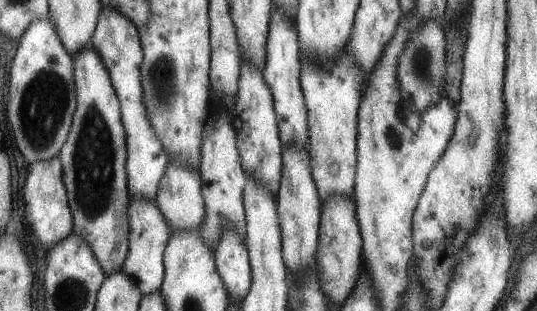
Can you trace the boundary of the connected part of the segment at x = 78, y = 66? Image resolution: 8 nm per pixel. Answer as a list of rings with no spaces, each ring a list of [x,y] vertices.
[[[87,45],[72,58],[76,106],[67,139],[58,151],[73,232],[83,238],[105,276],[117,273],[128,248],[125,130],[120,105],[100,57]]]

